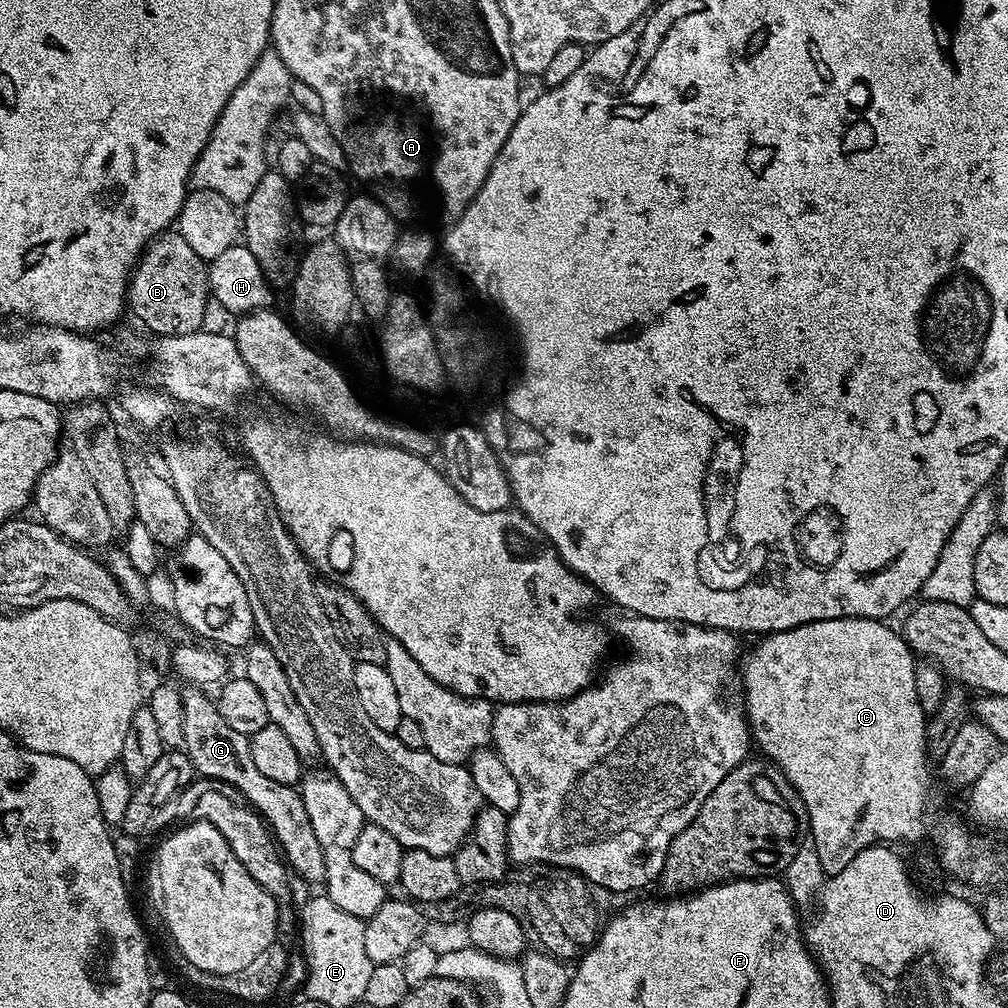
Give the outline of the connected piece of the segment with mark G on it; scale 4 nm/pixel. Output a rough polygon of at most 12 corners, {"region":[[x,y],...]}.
{"region":[[203,688],[180,693],[183,751],[242,790],[289,869],[324,884],[326,858],[293,785],[254,766],[247,736]]}

